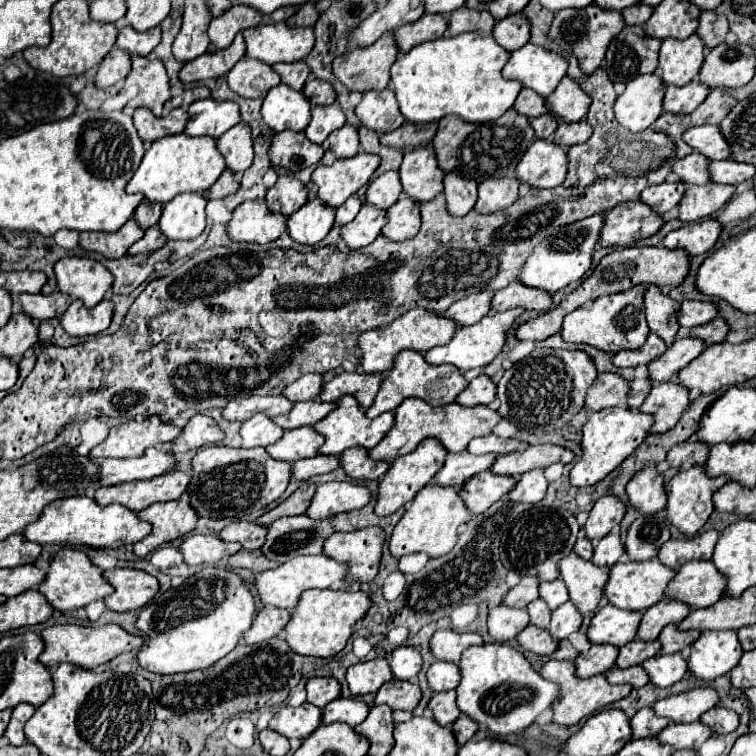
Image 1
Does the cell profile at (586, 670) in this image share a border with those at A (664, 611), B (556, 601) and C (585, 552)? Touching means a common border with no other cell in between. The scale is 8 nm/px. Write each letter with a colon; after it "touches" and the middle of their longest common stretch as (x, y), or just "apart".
A: apart
B: apart
C: apart

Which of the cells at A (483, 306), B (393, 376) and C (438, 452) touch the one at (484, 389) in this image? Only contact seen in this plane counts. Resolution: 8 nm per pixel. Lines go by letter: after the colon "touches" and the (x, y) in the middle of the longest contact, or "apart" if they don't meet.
A: apart
B: touches (462, 391)
C: apart

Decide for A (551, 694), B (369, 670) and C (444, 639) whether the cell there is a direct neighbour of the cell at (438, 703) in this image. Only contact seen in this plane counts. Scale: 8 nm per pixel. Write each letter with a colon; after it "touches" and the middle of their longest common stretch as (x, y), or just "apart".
A: touches (456, 703)
B: apart
C: apart

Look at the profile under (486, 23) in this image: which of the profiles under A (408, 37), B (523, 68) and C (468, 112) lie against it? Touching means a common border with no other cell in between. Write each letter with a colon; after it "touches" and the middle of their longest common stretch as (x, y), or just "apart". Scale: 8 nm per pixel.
A: touches (447, 24)
B: apart
C: touches (469, 31)

